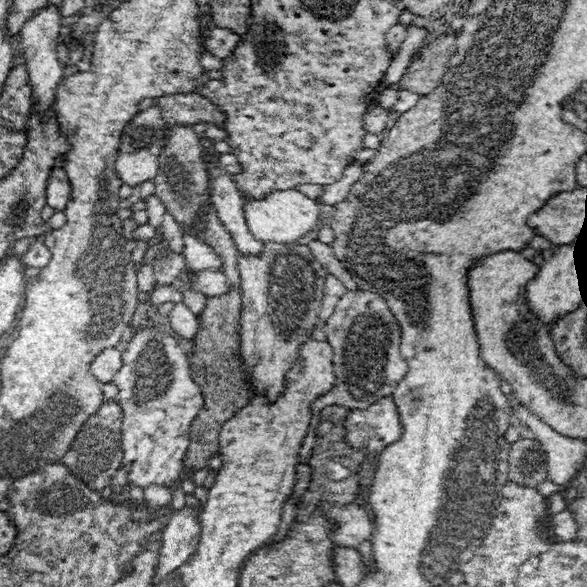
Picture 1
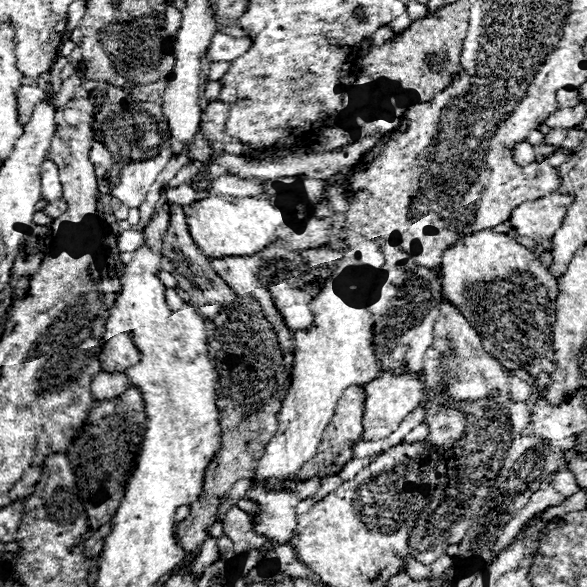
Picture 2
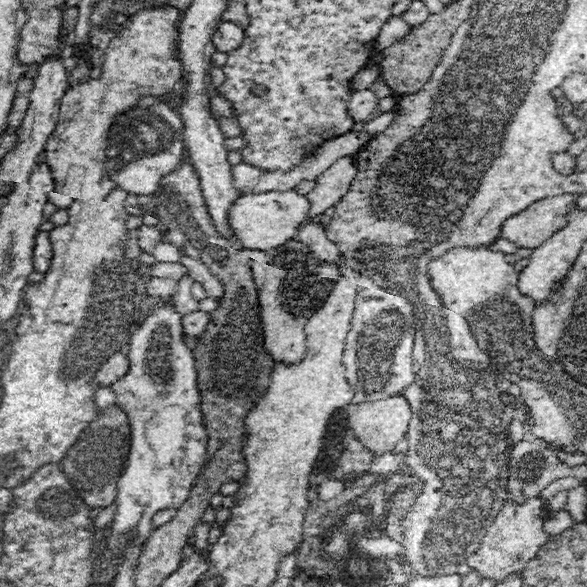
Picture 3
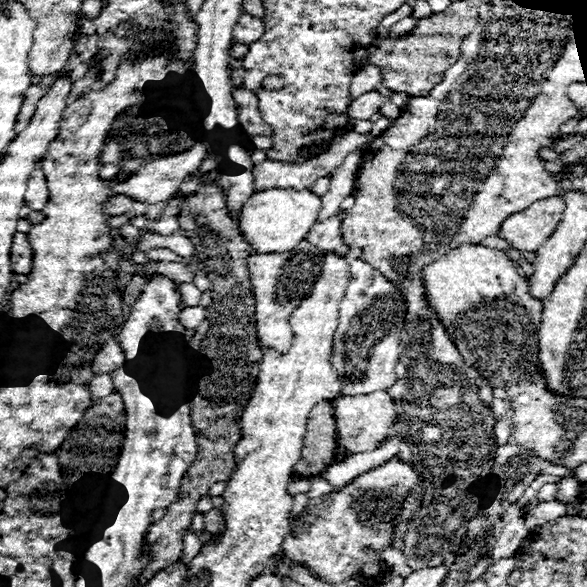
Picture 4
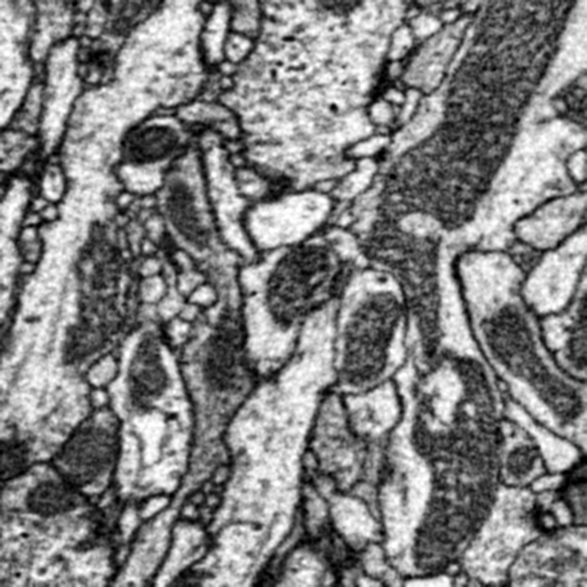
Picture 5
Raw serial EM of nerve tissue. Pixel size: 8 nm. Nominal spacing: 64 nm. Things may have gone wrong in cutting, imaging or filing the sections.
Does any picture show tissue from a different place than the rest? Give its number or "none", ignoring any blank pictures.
none

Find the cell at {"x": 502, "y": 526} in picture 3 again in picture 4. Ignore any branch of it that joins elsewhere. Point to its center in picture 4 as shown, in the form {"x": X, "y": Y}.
{"x": 506, "y": 537}

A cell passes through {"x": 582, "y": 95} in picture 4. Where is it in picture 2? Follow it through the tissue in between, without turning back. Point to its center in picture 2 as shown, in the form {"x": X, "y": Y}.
{"x": 567, "y": 99}

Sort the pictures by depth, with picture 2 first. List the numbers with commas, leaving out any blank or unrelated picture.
2, 4, 3, 5, 1

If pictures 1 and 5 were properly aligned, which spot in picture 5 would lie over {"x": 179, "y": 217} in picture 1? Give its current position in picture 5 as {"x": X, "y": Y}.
{"x": 176, "y": 233}

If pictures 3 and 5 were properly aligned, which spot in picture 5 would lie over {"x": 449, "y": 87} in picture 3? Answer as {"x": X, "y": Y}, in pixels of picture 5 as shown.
{"x": 461, "y": 91}

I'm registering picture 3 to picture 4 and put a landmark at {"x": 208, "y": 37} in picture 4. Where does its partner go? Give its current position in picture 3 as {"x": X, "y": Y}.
{"x": 191, "y": 44}

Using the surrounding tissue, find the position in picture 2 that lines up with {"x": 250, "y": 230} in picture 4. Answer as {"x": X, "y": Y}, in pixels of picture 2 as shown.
{"x": 204, "y": 237}

